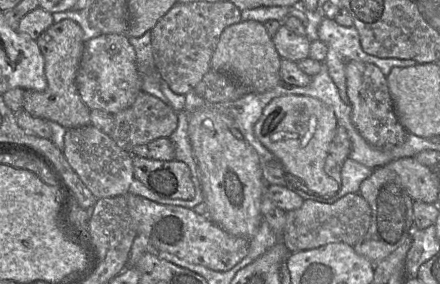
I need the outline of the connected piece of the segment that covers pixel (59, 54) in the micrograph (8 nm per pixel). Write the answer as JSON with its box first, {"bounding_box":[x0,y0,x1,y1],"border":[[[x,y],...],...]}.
{"bounding_box":[23,19,91,129],"border":[[[70,19],[54,22],[40,34],[36,42],[45,60],[47,88],[44,91],[25,90],[23,110],[34,117],[56,122],[66,129],[91,125],[91,109],[82,101],[76,85],[84,46],[82,28]]]}

